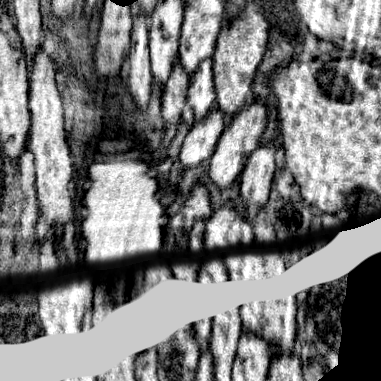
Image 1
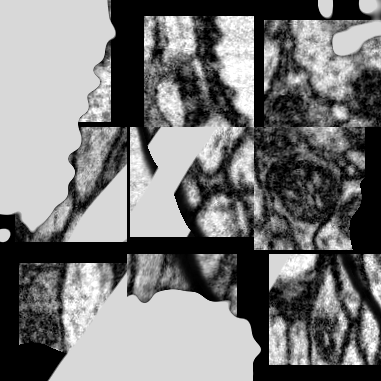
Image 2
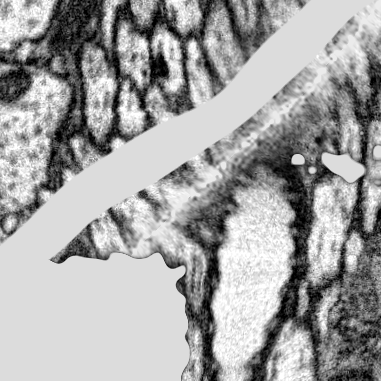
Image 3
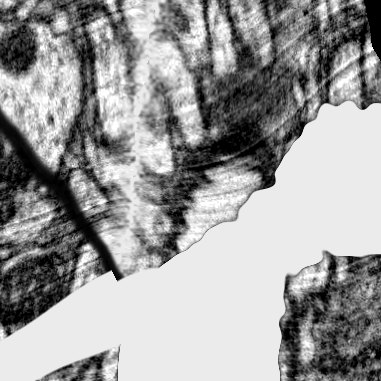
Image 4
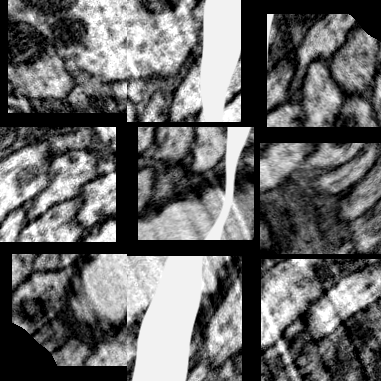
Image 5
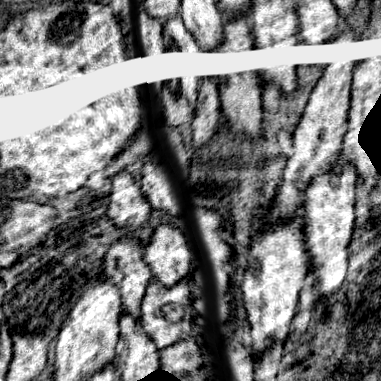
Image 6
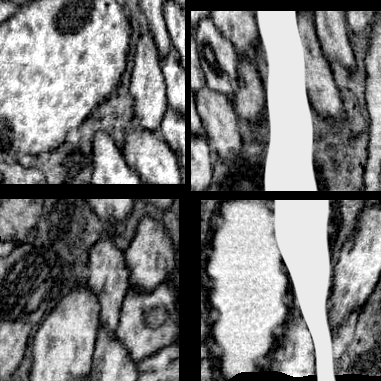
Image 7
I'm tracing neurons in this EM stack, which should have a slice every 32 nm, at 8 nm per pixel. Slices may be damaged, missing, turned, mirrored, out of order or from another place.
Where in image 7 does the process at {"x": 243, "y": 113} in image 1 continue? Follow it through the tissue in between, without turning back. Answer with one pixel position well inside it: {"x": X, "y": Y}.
{"x": 156, "y": 164}

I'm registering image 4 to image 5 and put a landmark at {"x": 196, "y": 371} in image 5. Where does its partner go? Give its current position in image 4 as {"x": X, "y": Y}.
{"x": 301, "y": 341}

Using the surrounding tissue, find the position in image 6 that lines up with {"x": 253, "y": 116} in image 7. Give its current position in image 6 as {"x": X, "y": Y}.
{"x": 206, "y": 146}

